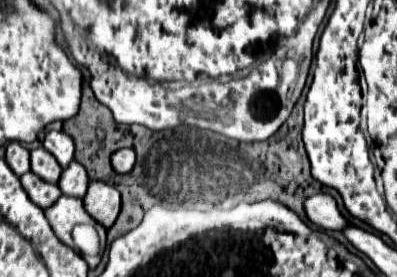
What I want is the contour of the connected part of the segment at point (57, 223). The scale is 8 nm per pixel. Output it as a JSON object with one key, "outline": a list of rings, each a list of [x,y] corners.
{"outline":[[[62,195],[52,207],[46,209],[46,217],[48,217],[50,227],[52,227],[52,231],[56,233],[56,237],[58,237],[62,243],[66,243],[68,247],[72,247],[72,249],[76,249],[76,245],[74,245],[74,241],[72,241],[70,231],[72,231],[72,227],[78,225],[78,223],[90,223],[90,225],[94,225],[94,227],[98,229],[100,239],[102,239],[102,245],[104,245],[104,227],[100,227],[100,225],[86,213],[82,199]]]}

